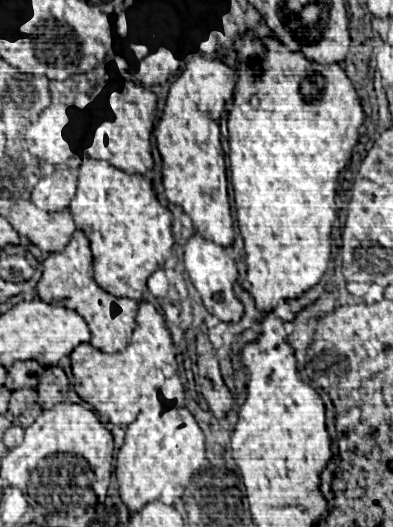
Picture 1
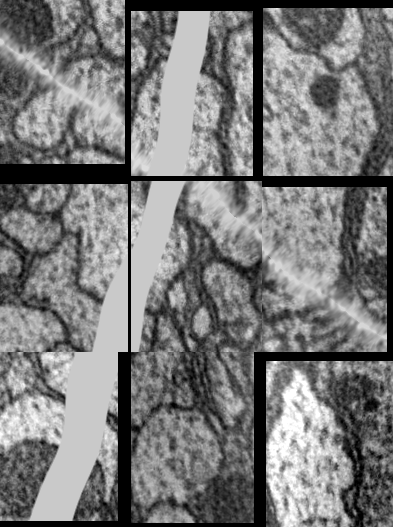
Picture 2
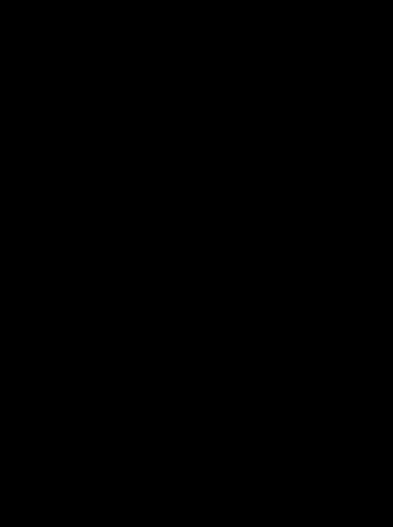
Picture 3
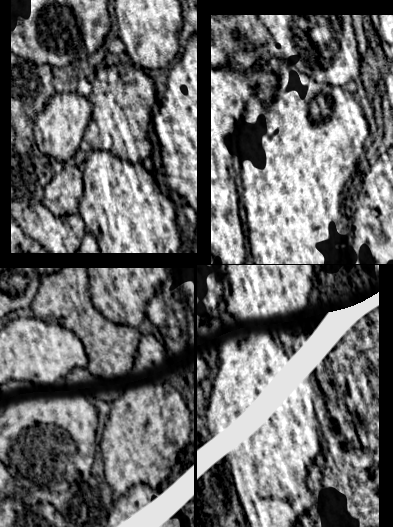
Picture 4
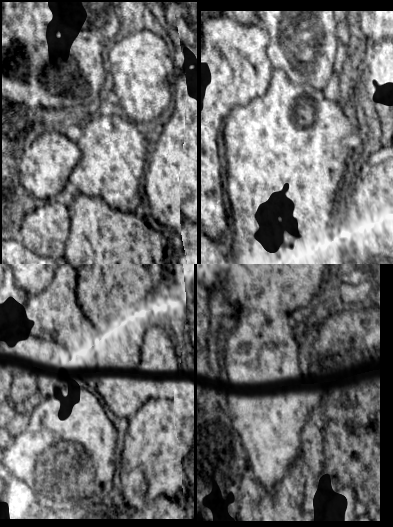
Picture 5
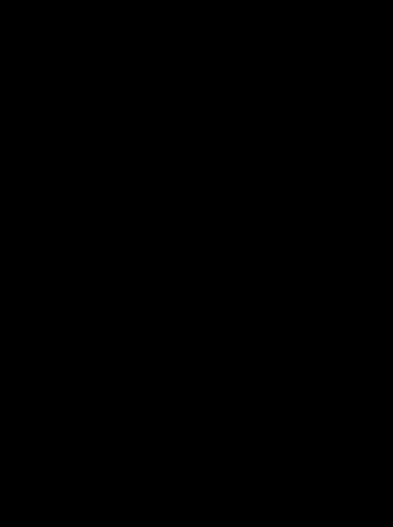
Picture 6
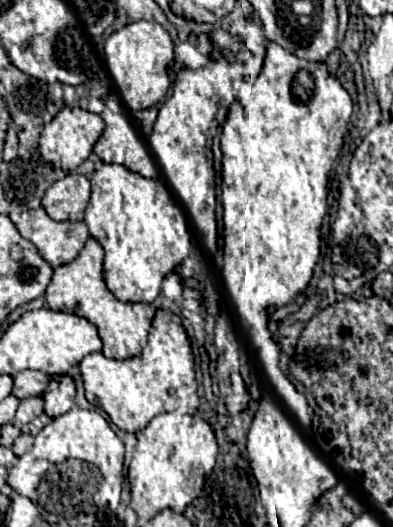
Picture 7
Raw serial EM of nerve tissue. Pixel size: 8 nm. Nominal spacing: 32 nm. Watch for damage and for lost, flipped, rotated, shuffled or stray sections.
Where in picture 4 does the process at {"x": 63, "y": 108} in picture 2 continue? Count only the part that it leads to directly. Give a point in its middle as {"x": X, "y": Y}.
{"x": 61, "y": 131}

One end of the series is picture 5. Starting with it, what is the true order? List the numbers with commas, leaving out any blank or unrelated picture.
5, 7, 4, 1, 2

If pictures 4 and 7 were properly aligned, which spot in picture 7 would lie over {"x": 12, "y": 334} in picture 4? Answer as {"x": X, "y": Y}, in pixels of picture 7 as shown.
{"x": 26, "y": 324}

